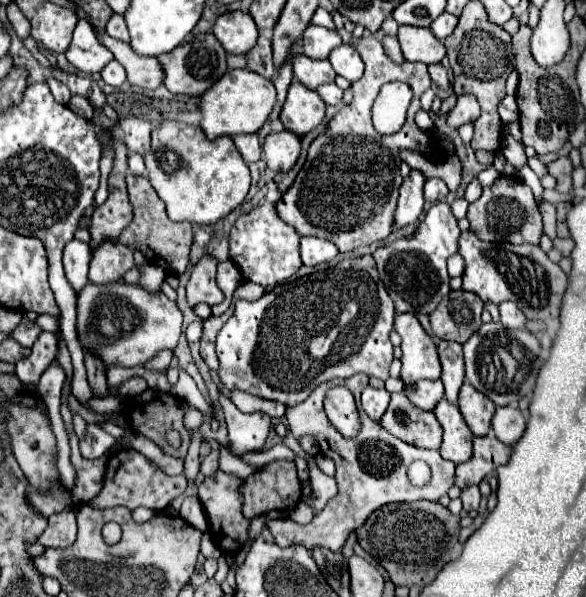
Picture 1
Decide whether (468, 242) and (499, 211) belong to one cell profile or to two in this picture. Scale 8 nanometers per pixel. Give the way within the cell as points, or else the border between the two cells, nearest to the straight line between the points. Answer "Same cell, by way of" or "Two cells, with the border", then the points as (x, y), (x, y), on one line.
Two cells, with the border (470, 229), (475, 233), (475, 236), (479, 237), (479, 240), (485, 242), (508, 242), (509, 244), (516, 245), (529, 243), (539, 245)

